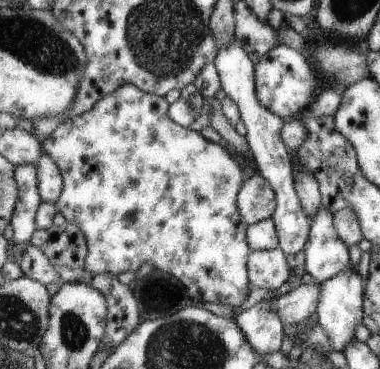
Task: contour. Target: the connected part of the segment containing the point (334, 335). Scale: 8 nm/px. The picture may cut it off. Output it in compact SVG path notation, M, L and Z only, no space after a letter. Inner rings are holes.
M351 267L344 272L337 273L333 278L319 284L319 297L317 297L317 325L329 337L329 350L343 353L349 347L349 341L354 338L355 327L361 324L364 317L364 290L363 281L358 271Z

